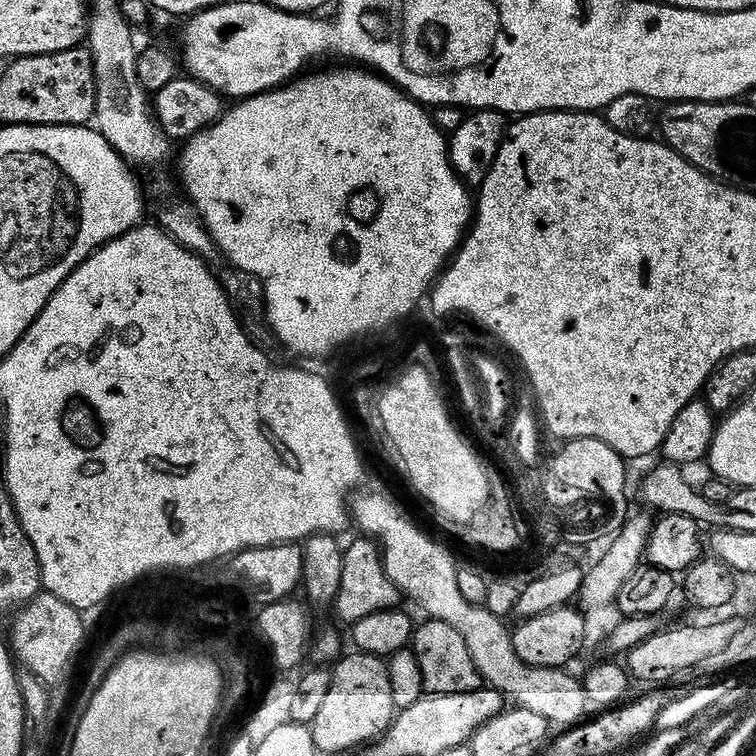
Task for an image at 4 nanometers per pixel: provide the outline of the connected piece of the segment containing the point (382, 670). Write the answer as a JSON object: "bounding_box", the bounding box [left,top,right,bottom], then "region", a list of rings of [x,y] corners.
{"bounding_box":[312,651,397,753],"region":[[[349,651],[335,661],[331,669],[332,681],[326,698],[318,714],[314,714],[312,723],[312,741],[317,753],[344,752],[347,748],[353,750],[367,745],[377,739],[388,729],[392,717],[397,711],[394,698],[390,698],[390,678],[388,665],[374,654]]]}

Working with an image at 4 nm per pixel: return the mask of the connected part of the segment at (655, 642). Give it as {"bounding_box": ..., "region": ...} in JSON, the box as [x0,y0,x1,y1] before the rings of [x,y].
{"bounding_box":[626,620,737,682],"region":[[[720,620],[717,624],[680,624],[677,628],[668,628],[665,632],[653,631],[642,642],[638,642],[626,653],[626,672],[629,677],[637,676],[648,682],[668,682],[675,672],[692,670],[694,662],[702,662],[702,658],[710,658],[718,654],[718,650],[726,650],[728,643],[736,633],[737,625],[728,620]]]}

